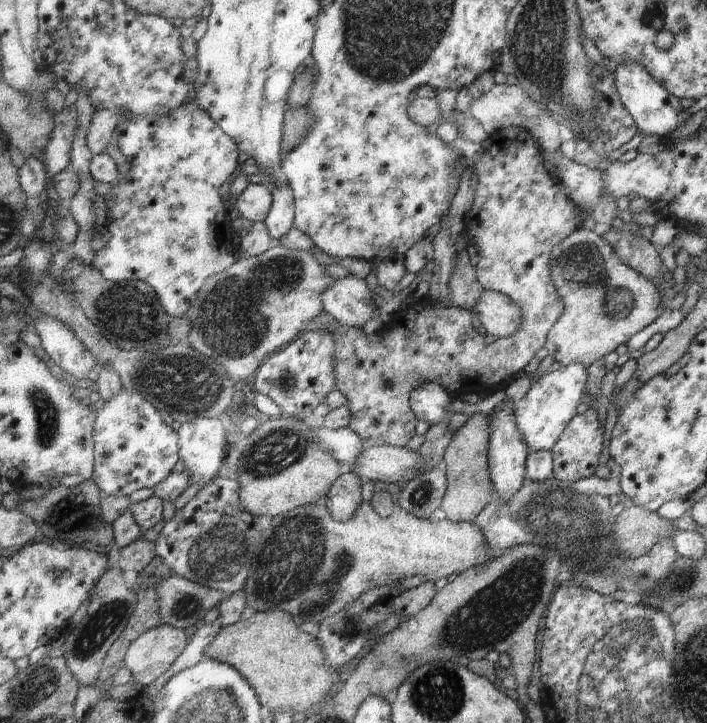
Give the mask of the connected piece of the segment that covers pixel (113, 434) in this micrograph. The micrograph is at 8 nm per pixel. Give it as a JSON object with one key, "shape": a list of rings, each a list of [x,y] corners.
{"shape":[[[123,390],[98,410],[96,466],[93,481],[104,496],[130,497],[143,489],[153,489],[169,478],[181,460],[178,431],[165,424],[163,414],[139,392]]]}

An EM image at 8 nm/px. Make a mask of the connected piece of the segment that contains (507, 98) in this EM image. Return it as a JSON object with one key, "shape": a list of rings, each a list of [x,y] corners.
{"shape":[[[495,84],[488,93],[472,101],[469,113],[483,125],[490,136],[507,126],[521,126],[521,128],[529,130],[533,134],[533,138],[537,138],[537,142],[541,144],[546,160],[555,168],[555,175],[561,168],[559,160],[565,156],[563,155],[563,142],[559,136],[560,124],[551,118],[551,114],[547,110],[543,110],[535,100],[531,100],[531,95],[527,94],[518,84]]]}

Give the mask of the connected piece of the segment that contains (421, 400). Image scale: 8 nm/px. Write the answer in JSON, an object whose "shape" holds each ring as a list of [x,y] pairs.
{"shape":[[[425,382],[422,386],[417,387],[411,392],[410,403],[413,412],[419,419],[429,422],[429,425],[437,424],[441,422],[445,416],[449,414],[449,408],[455,399],[450,395],[450,392],[435,382]]]}

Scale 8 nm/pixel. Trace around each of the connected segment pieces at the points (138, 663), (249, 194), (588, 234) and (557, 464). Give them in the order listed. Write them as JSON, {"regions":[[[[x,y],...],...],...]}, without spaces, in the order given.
{"regions":[[[[161,625],[141,634],[125,654],[125,666],[131,669],[134,680],[148,687],[159,680],[184,653],[191,633]]],[[[249,184],[238,196],[234,212],[238,212],[253,223],[264,222],[271,212],[272,192],[267,184]]],[[[579,228],[561,244],[557,244],[551,252],[551,264],[553,282],[563,299],[565,310],[549,332],[545,347],[548,354],[563,366],[582,363],[588,367],[606,354],[613,353],[633,334],[651,324],[665,308],[664,300],[661,300],[661,294],[655,290],[653,283],[622,263],[619,256],[612,252],[610,244],[592,230]]],[[[587,409],[585,412],[578,414],[568,428],[565,428],[561,434],[560,441],[557,442],[552,450],[554,456],[554,476],[559,480],[571,483],[579,482],[586,478],[595,477],[595,472],[599,468],[598,457],[602,450],[602,434],[604,428],[597,418],[596,410]]]]}

